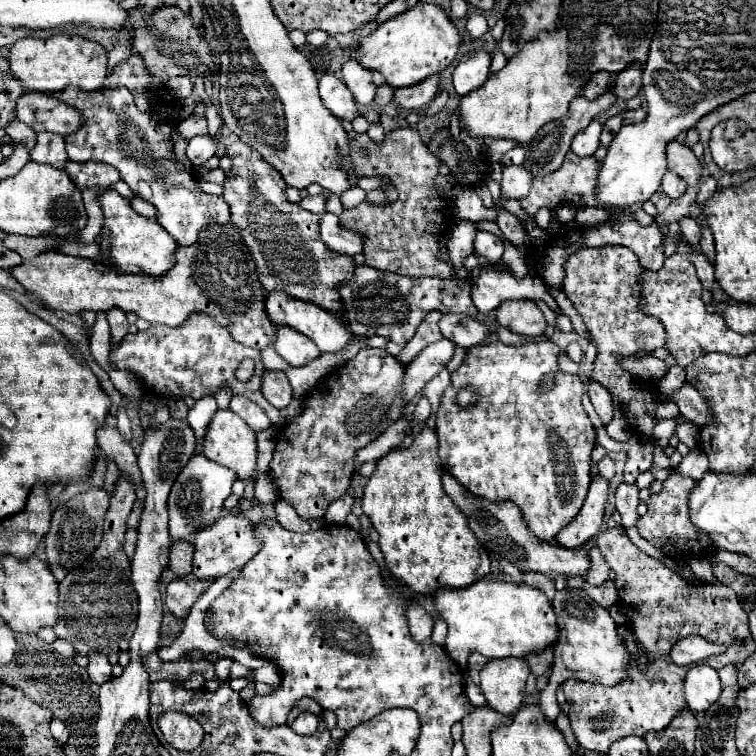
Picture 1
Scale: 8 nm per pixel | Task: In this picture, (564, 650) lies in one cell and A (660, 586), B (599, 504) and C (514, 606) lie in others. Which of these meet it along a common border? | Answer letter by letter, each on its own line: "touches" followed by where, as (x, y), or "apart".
A: touches (600, 683)
B: apart
C: touches (556, 623)

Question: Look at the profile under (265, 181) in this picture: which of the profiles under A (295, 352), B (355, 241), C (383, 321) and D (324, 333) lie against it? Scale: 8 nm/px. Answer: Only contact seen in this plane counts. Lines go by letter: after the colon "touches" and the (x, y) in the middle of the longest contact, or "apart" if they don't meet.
A: apart
B: touches (326, 245)
C: touches (338, 291)
D: touches (306, 300)

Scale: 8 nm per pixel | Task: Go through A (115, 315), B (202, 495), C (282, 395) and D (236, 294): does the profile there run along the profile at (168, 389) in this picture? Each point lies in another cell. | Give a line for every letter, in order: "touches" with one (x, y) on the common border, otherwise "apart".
A: touches (120, 340)
B: apart
C: touches (264, 396)
D: touches (215, 323)

